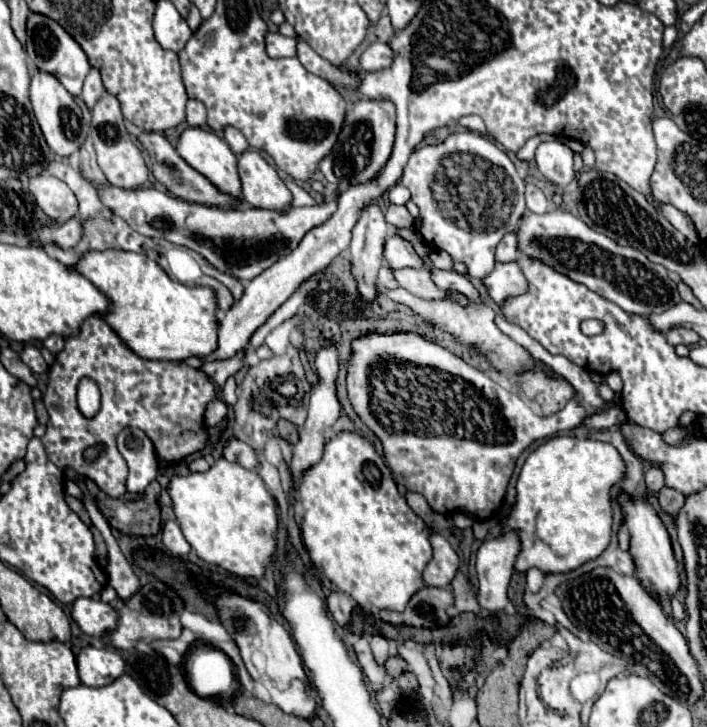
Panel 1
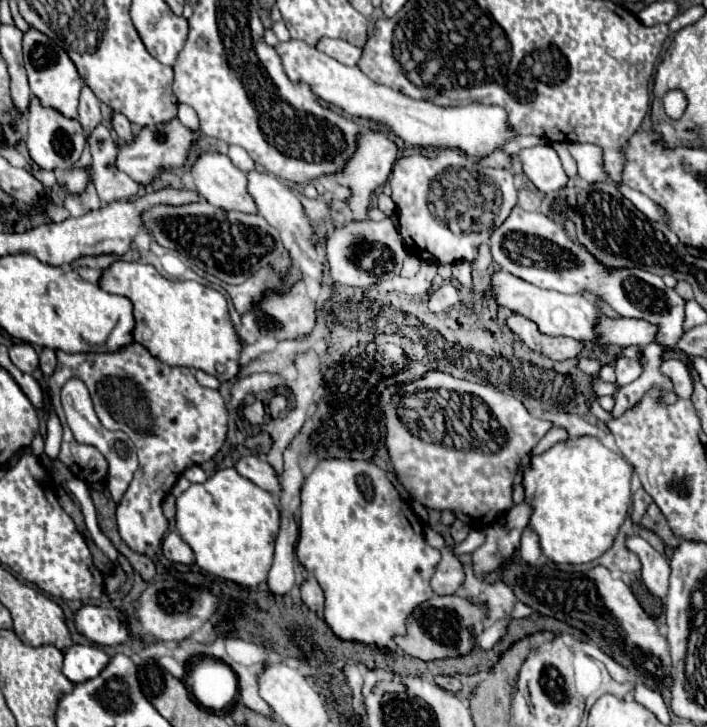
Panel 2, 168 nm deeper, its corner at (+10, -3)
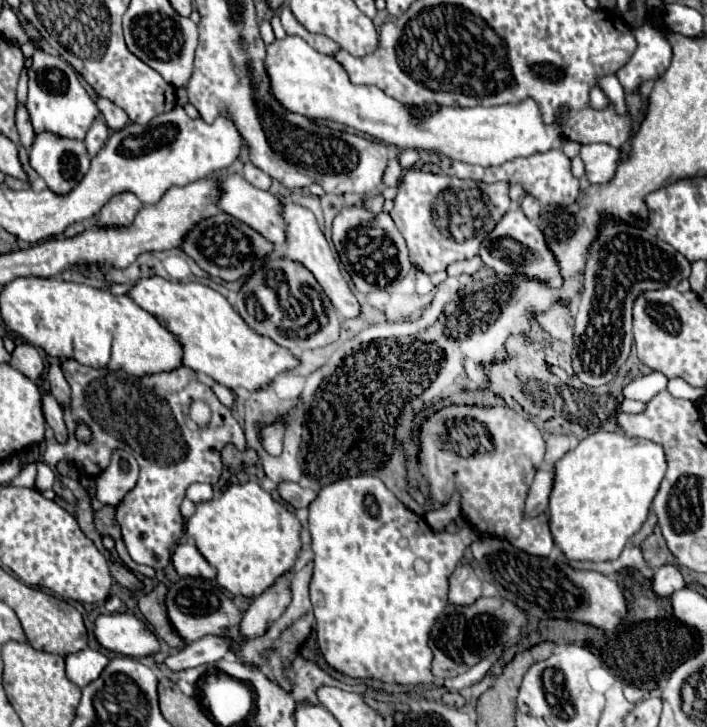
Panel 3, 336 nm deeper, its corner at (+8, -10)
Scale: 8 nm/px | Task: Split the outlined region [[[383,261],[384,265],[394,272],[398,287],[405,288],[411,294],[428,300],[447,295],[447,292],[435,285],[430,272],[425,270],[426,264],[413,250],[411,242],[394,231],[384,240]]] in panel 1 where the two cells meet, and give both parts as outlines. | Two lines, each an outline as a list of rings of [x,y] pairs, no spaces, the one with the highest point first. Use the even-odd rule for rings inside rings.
[[[394,231],[384,240],[383,261],[384,265],[387,265],[392,271],[408,267],[426,267],[421,257],[413,250],[411,242],[398,236]]]
[[[408,267],[393,271],[398,287],[405,288],[411,294],[428,300],[445,297],[447,292],[435,285],[430,272],[427,272],[428,269],[425,270],[425,268]]]

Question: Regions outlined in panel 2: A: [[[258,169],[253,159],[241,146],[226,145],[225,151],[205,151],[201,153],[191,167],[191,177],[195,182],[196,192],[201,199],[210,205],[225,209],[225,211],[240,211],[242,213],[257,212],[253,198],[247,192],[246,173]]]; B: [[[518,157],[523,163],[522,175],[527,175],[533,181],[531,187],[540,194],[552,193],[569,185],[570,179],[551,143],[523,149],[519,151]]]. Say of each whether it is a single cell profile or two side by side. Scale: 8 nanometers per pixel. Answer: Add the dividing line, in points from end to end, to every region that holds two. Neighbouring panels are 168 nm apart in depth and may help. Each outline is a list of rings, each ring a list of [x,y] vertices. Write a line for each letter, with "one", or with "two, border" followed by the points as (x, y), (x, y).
A: two, border (225, 151), (226, 156), (245, 174)
B: one

